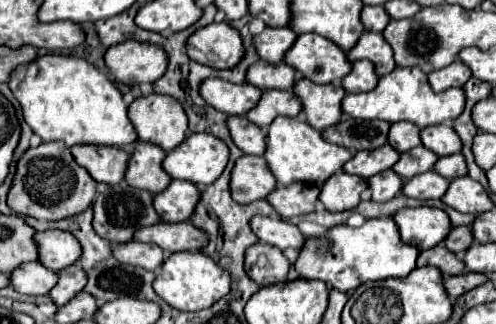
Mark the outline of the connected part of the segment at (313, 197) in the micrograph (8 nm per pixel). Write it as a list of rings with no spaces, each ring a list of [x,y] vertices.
[[[292,183],[288,187],[276,187],[272,195],[268,195],[268,203],[284,217],[298,217],[312,213],[316,209],[316,201],[320,195],[320,187],[314,183]]]

